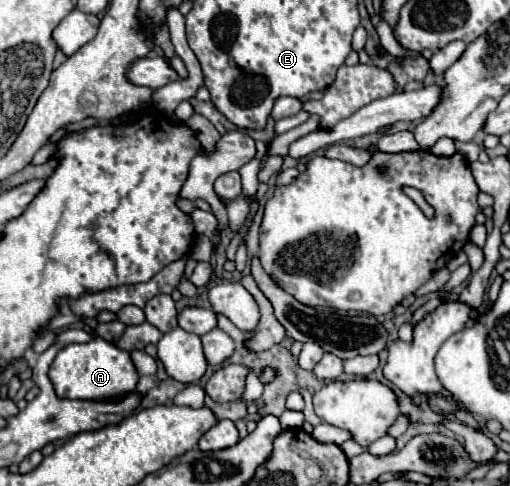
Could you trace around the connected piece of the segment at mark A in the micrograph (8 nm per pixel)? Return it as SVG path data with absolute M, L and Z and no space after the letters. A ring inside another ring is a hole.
M94 337L88 343L70 343L60 349L48 369L48 377L58 397L88 401L120 401L136 391L140 379L130 353L102 337Z

